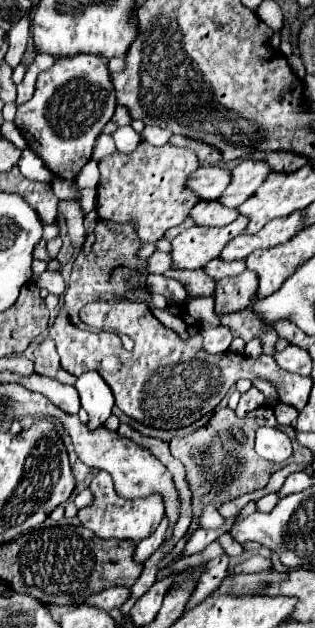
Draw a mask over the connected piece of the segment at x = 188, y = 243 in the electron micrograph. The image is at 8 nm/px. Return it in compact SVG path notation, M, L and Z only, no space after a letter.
M239 216L223 228L197 228L191 226L171 240L171 260L175 270L197 270L209 260L217 258L223 246L247 228L247 220Z

